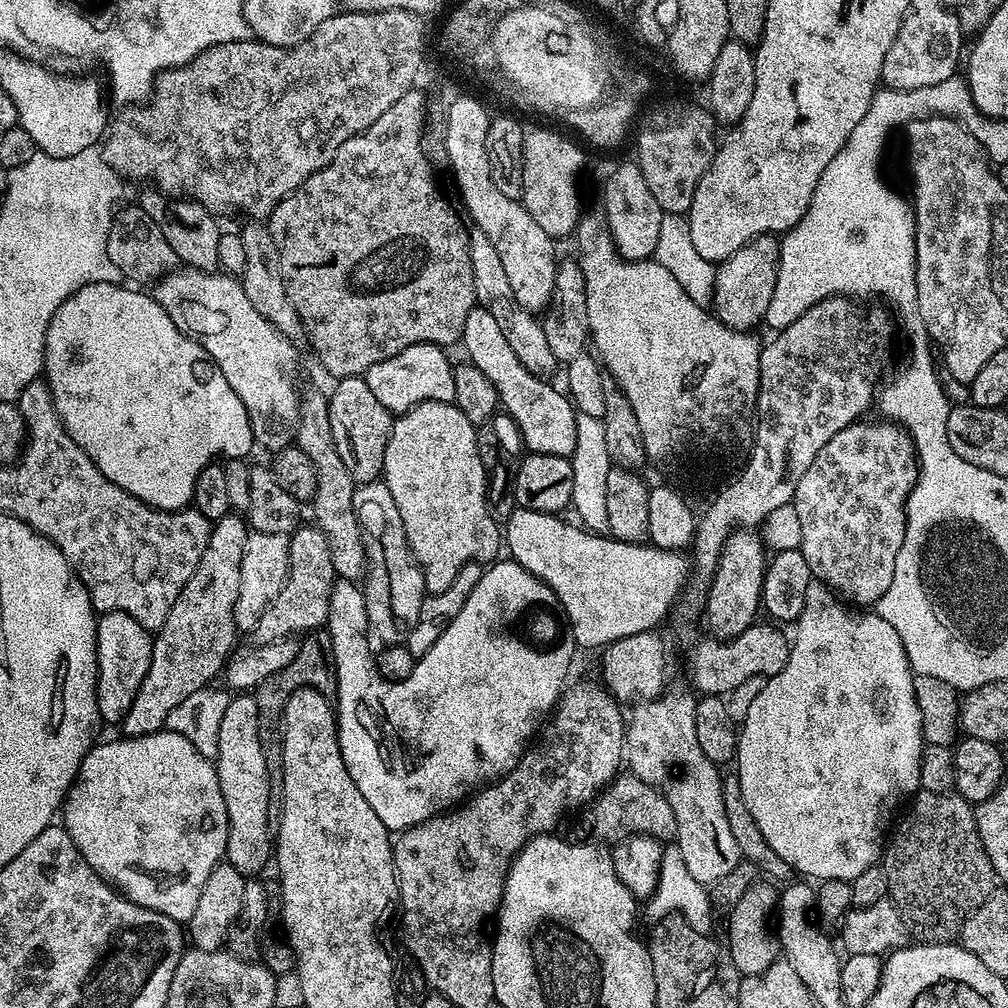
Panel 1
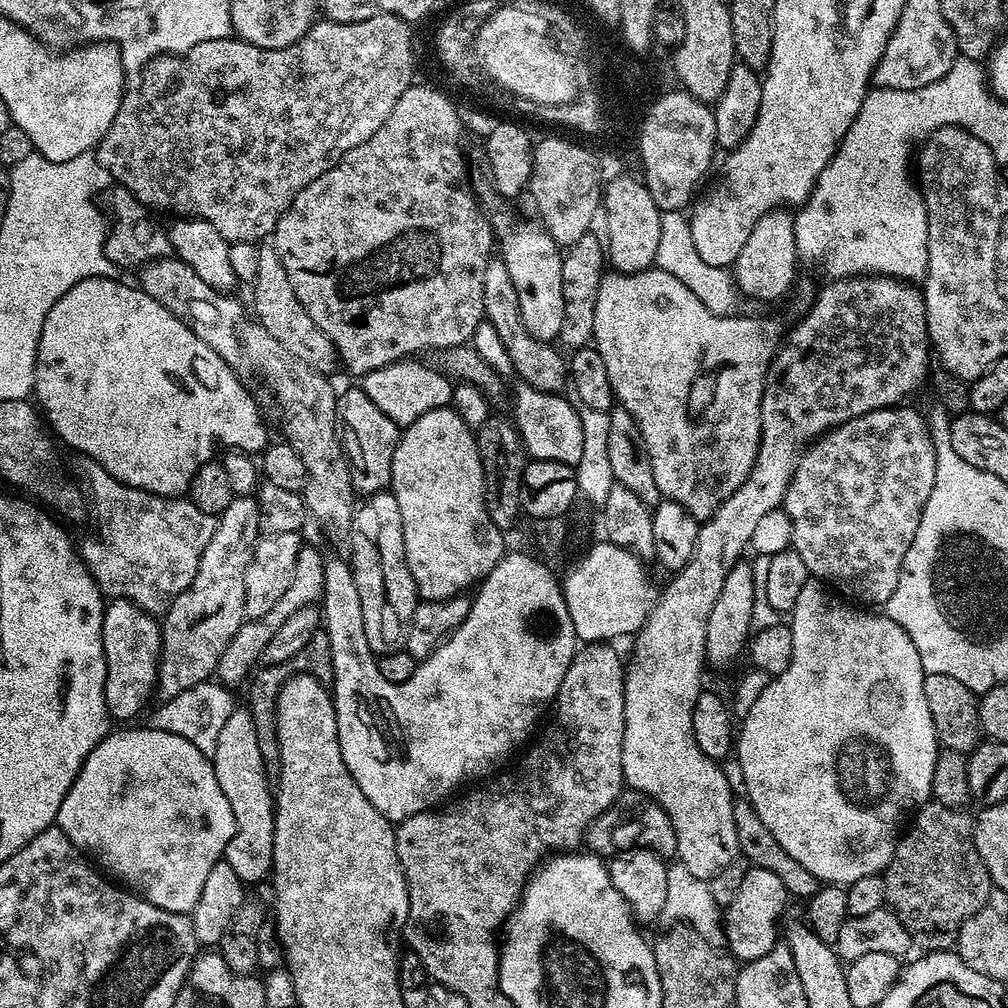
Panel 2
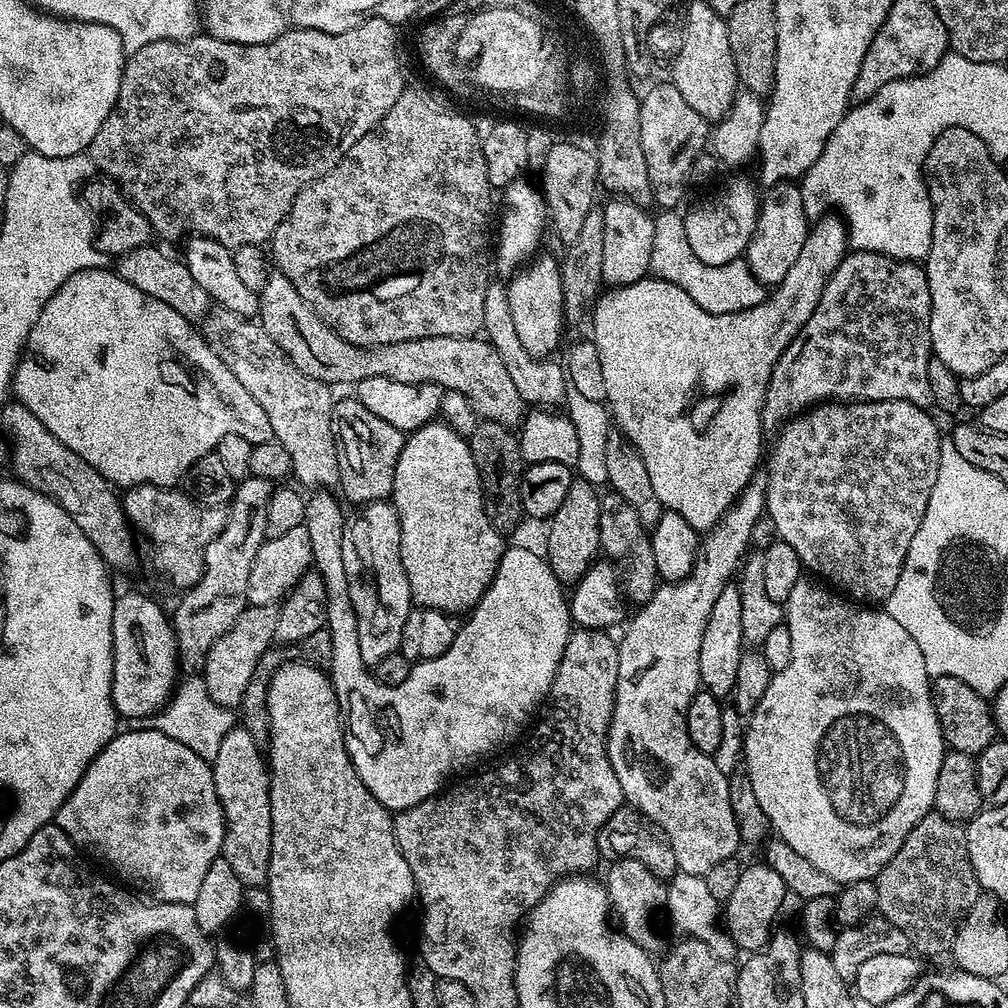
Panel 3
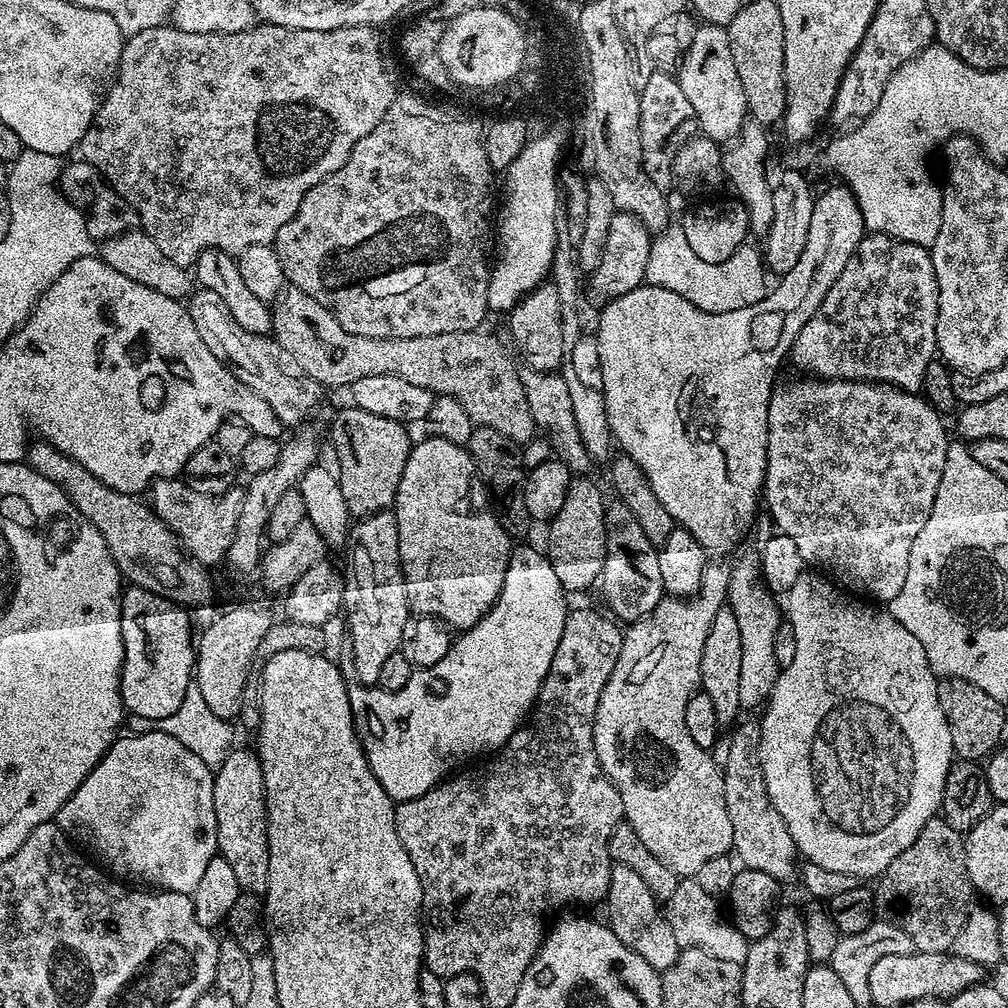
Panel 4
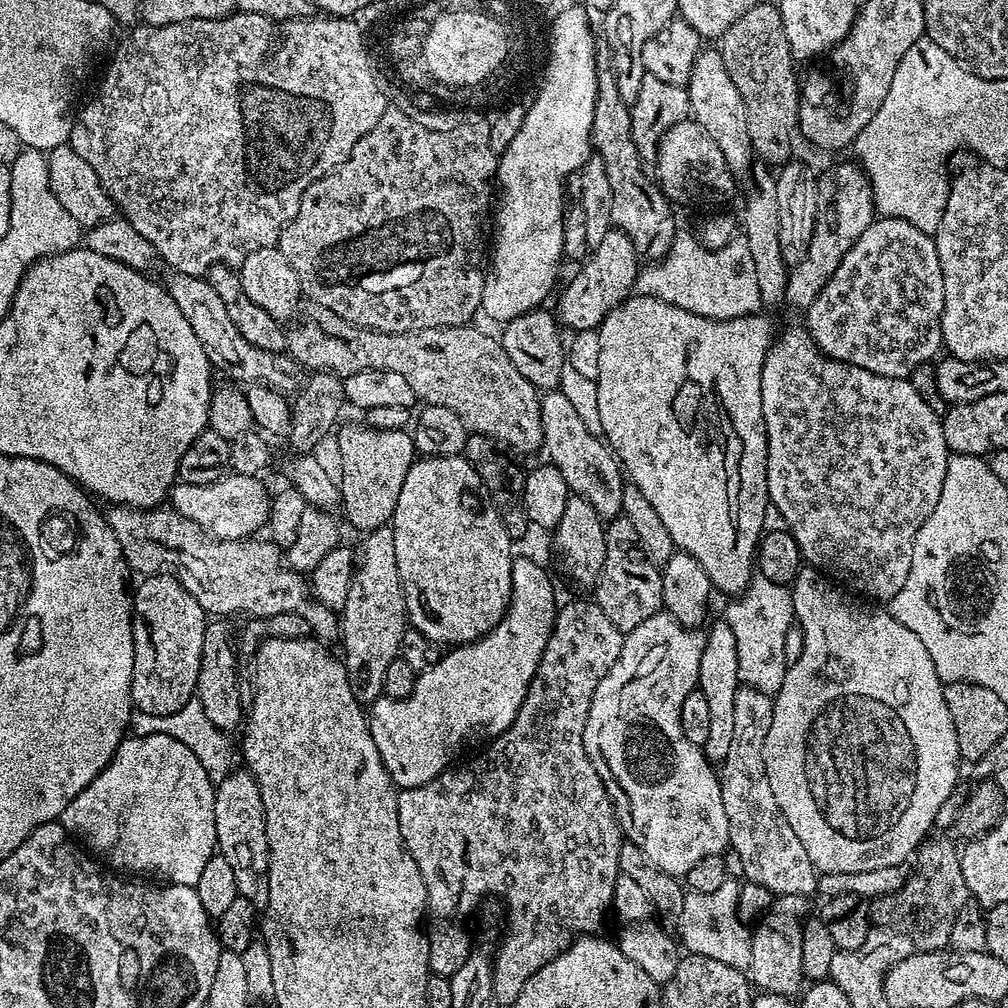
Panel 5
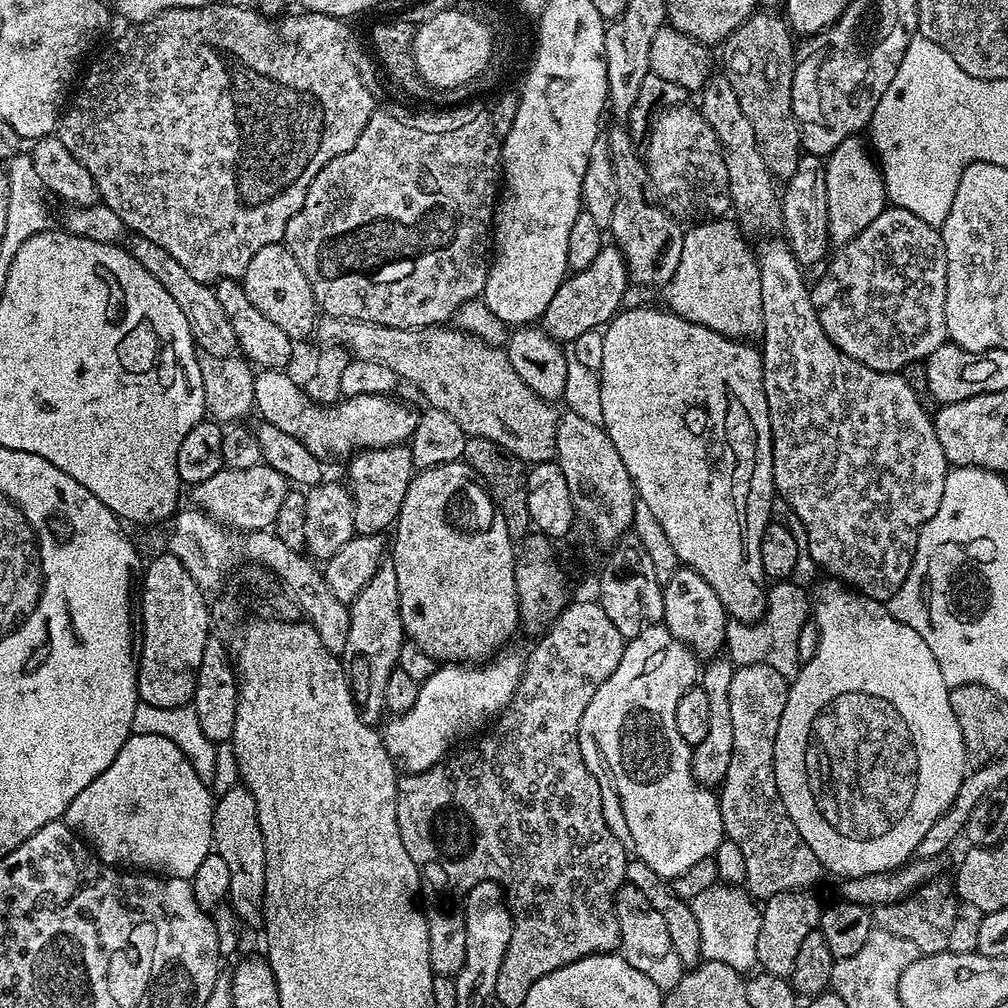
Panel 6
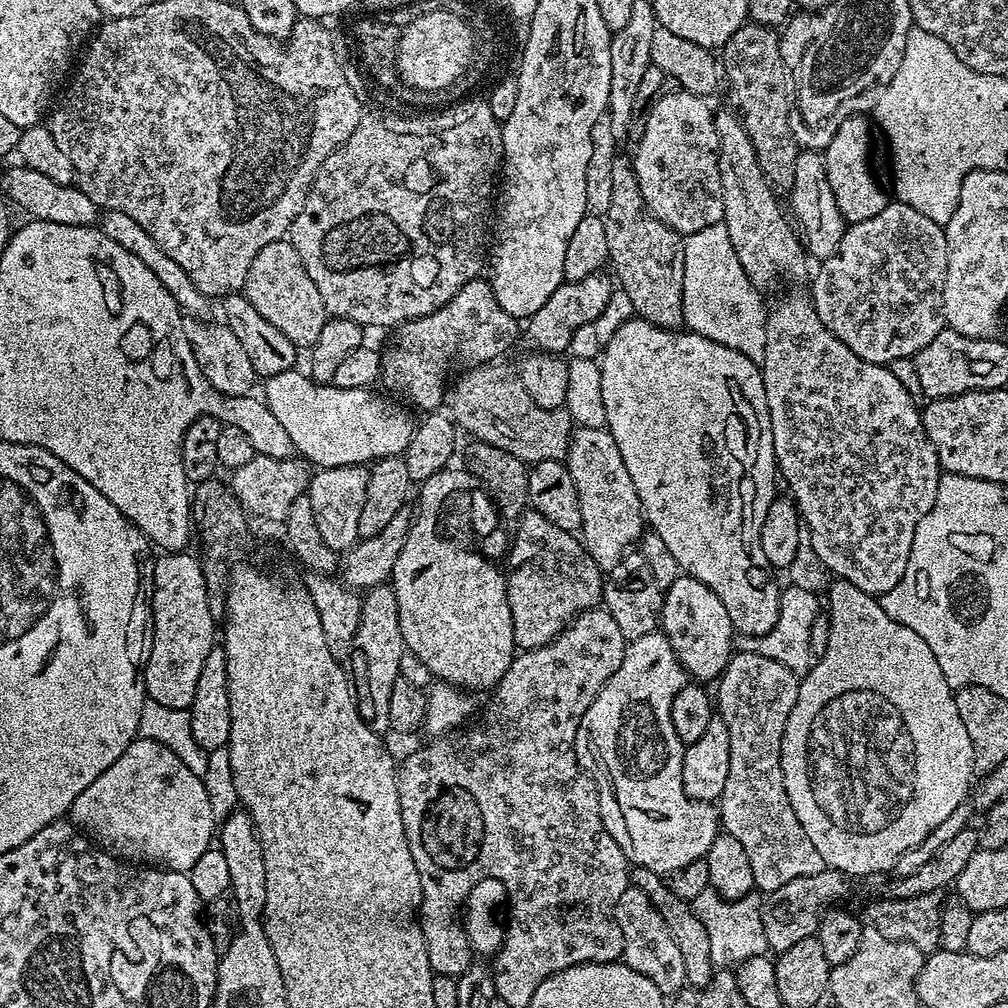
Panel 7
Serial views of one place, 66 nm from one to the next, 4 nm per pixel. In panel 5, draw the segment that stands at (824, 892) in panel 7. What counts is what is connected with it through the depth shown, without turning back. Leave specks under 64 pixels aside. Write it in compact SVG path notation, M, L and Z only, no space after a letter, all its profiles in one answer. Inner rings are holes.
M798 894L775 897L751 929L752 945L746 972L751 983L759 991L791 997L795 997L801 991L806 980L802 970L802 930L804 921L810 916L808 903L809 897Z

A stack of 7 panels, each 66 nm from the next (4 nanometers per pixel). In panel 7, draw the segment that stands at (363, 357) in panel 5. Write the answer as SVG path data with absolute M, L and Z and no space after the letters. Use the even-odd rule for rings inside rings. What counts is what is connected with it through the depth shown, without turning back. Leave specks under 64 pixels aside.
M488 366L469 367L467 370L461 371L464 373L457 378L456 385L453 388L451 385L446 396L446 408L457 429L464 431L465 428L472 440L496 444L502 450L506 450L506 454L514 454L514 458L518 458L529 466L538 462L550 462L551 460L563 461L568 455L568 443L572 440L574 431L572 416L568 413L567 408L546 410L542 406L538 406L530 398L530 394L526 394L519 378L512 377L511 380L508 376L495 376L491 372L492 370Z

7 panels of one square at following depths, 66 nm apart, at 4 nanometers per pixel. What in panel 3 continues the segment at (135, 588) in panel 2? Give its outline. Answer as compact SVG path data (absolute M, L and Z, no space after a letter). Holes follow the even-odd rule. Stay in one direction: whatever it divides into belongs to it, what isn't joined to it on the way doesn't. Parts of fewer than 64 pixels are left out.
M139 484L123 493L122 503L128 522L137 533L148 536L152 543L152 568L165 576L179 590L193 588L204 573L204 551L224 525L225 513L208 508L192 499L179 487L162 488L158 484Z

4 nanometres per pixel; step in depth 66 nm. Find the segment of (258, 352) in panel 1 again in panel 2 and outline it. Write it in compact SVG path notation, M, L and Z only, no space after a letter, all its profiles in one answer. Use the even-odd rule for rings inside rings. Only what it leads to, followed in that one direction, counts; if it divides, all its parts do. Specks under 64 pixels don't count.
M175 258L152 260L139 269L138 275L138 287L143 292L150 294L150 298L162 302L162 306L166 306L166 310L170 310L174 318L181 320L199 340L206 342L206 346L214 349L226 363L237 363L238 329L241 327L242 319L240 320L240 304L235 300L235 295L206 286L206 282L202 282L202 278L198 278L198 274L194 274L194 270L186 266L186 262Z

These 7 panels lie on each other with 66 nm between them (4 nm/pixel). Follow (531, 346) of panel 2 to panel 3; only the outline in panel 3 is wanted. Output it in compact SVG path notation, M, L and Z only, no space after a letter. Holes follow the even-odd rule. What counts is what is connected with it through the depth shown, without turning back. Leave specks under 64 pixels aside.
M489 283L486 290L486 303L482 309L482 332L489 344L498 350L506 371L510 373L510 379L518 394L522 394L525 405L543 406L545 409L556 410L566 401L566 390L568 389L568 377L565 369L555 364L555 359L532 356L526 346L522 346L521 339L514 327L514 314L510 310L510 298L507 287L503 283Z

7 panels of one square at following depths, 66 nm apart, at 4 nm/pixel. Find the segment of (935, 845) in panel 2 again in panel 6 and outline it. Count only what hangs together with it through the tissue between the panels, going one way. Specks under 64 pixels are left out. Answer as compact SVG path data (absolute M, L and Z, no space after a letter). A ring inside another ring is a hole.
M937 878L929 884L922 885L902 902L894 902L874 909L874 924L879 931L898 934L898 938L906 938L918 946L921 954L947 952L950 942L950 929L954 922L954 914L958 897L951 879Z

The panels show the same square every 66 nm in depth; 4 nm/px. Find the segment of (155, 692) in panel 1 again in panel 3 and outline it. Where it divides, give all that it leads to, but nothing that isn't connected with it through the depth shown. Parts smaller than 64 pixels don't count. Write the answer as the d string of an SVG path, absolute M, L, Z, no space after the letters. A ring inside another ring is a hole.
M248 475L239 481L232 503L227 505L224 525L220 533L204 551L204 573L193 588L187 589L171 613L172 629L176 635L178 668L184 674L196 674L203 669L210 646L234 626L237 618L249 607L248 583L254 554L266 539L266 506L274 491L273 481L262 476Z

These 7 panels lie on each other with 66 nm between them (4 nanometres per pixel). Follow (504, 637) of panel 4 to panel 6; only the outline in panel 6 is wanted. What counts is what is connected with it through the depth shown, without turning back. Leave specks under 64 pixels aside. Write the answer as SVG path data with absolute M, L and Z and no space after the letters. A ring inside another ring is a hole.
M508 650L501 651L479 666L472 662L448 662L437 667L436 672L430 674L430 678L426 678L426 682L421 684L418 690L418 702L414 702L410 710L393 715L392 721L388 725L387 723L383 725L382 735L386 750L405 773L425 772L428 768L440 763L457 747L455 744L459 740L466 739L471 732L479 733L481 731L479 728L484 723L487 725L495 721L496 717L504 711L516 692L520 676L524 672L525 662L523 655L519 656L516 652L506 651Z

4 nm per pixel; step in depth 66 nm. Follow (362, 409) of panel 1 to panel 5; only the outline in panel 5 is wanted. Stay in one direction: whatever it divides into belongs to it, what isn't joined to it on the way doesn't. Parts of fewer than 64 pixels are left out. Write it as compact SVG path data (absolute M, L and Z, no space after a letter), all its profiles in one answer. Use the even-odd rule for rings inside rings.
M368 422L343 424L335 433L336 448L340 451L338 483L343 519L346 524L348 519L349 526L357 528L360 534L367 534L391 521L398 494L402 494L402 482L406 482L410 466L418 459L416 443L412 441L412 432L403 428L378 429Z

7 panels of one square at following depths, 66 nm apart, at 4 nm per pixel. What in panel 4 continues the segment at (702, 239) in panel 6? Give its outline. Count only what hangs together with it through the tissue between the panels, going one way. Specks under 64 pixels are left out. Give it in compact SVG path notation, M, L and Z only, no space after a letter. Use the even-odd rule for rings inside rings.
M670 222L652 238L644 283L674 290L674 294L682 294L686 302L694 302L694 306L707 312L742 310L742 306L754 306L754 302L762 302L762 298L768 295L770 284L764 281L766 265L761 253L757 249L755 252L750 244L741 244L734 254L730 254L730 258L717 264L702 262L702 258L690 250L690 242L686 242L680 223Z

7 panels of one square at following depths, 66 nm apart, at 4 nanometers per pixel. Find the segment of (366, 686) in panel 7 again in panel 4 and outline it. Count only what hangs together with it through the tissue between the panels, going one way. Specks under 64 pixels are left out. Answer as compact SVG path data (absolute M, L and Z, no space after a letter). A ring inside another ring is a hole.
M392 510L375 512L355 521L347 545L348 569L343 569L344 607L343 615L348 615L348 636L352 639L352 668L356 671L355 679L369 686L378 685L378 673L382 670L386 658L399 652L402 642L402 630L410 615L406 590L404 589L404 571L398 554L398 526L396 513Z

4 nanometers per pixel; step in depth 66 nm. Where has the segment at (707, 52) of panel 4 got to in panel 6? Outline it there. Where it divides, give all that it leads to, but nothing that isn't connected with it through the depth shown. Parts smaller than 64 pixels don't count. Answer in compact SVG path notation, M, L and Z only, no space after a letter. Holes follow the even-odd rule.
M722 74L713 75L700 89L698 99L700 112L720 143L722 162L726 166L728 193L732 199L731 211L740 231L749 237L756 236L755 238L779 233L782 228L781 197L778 195L778 188L772 185L775 184L774 177L766 170L762 154L758 154L750 118L742 114L742 106L738 106L738 94L734 94L734 86L730 86L730 82Z

